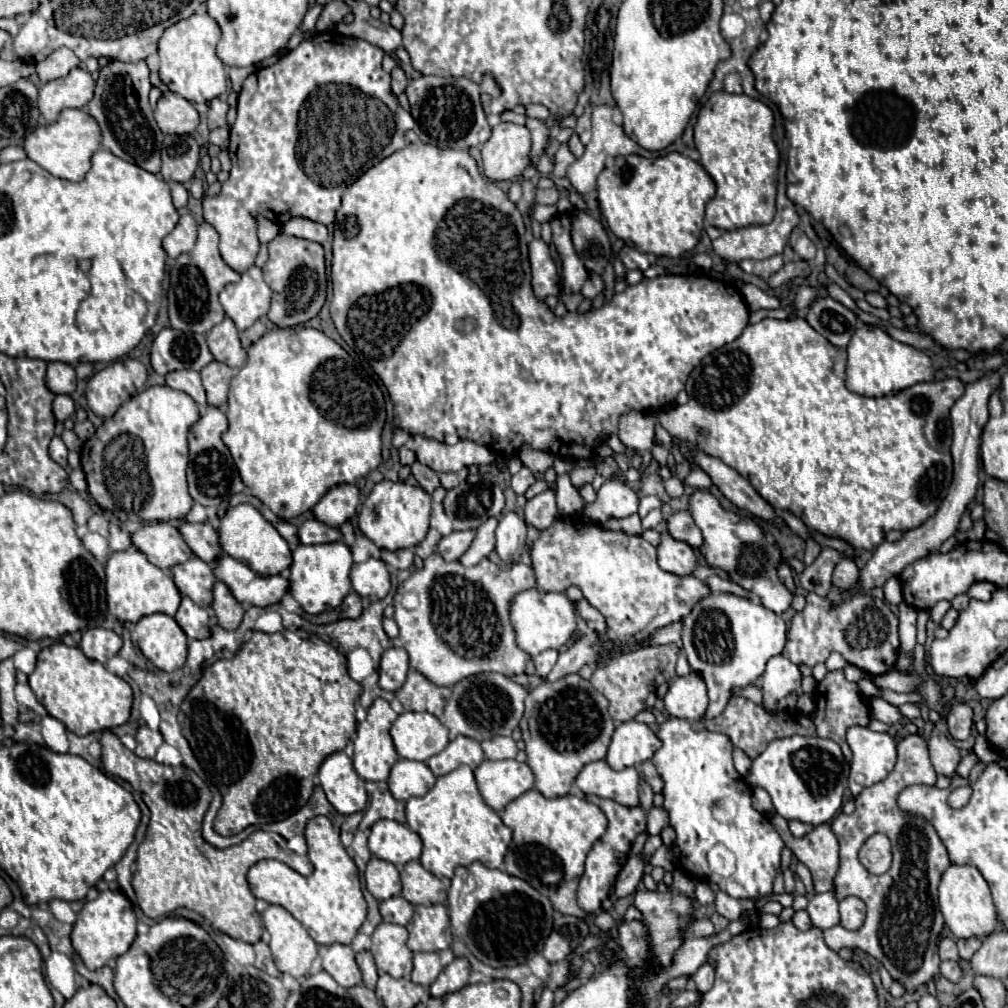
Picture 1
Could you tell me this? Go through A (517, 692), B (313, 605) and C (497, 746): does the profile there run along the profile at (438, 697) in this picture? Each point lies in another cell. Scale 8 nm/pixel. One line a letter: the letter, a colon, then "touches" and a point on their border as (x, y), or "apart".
A: touches (445, 702)
B: apart
C: apart

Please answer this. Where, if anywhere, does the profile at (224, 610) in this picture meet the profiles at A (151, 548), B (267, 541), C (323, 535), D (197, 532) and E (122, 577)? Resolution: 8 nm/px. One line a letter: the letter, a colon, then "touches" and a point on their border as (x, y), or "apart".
A: apart
B: apart
C: apart
D: apart
E: apart

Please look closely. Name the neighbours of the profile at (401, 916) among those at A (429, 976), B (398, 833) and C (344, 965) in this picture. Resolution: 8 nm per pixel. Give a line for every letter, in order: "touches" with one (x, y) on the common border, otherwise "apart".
A: apart
B: apart
C: apart

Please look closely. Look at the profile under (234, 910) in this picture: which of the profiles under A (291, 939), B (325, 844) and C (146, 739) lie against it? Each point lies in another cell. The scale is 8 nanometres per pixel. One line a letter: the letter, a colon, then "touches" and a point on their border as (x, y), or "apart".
A: touches (262, 922)
B: touches (281, 862)
C: touches (141, 757)

